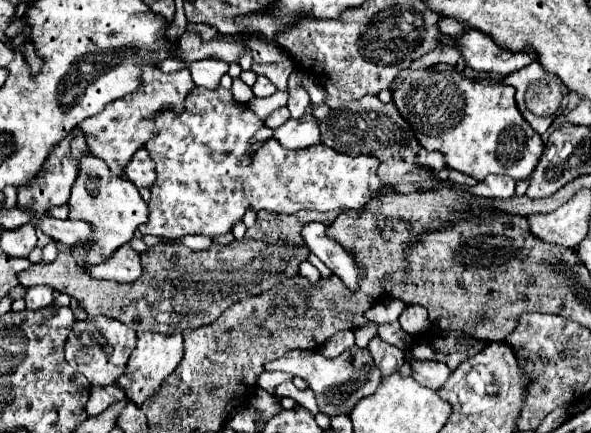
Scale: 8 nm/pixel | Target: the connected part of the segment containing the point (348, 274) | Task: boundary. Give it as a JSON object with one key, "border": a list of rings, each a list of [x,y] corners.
{"border":[[[322,223],[304,225],[302,237],[310,253],[314,253],[326,267],[330,267],[332,273],[338,275],[346,287],[350,287],[352,291],[358,291],[360,277],[358,277],[356,263],[352,261],[350,253],[346,253],[346,249],[340,243],[334,243],[326,235],[326,227]]]}

